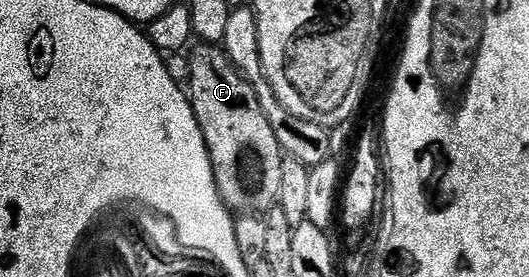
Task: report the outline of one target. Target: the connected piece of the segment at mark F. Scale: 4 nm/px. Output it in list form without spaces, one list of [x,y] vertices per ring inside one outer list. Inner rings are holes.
[[[200,42],[198,46],[191,55],[189,98],[193,113],[197,117],[197,125],[205,137],[219,196],[232,213],[266,213],[279,201],[281,165],[285,158],[283,146],[277,141],[277,133],[273,133],[273,125],[269,125],[269,117],[265,117],[261,109],[261,101],[257,101],[253,85],[249,85],[245,77],[241,77],[222,46],[204,42]]]

